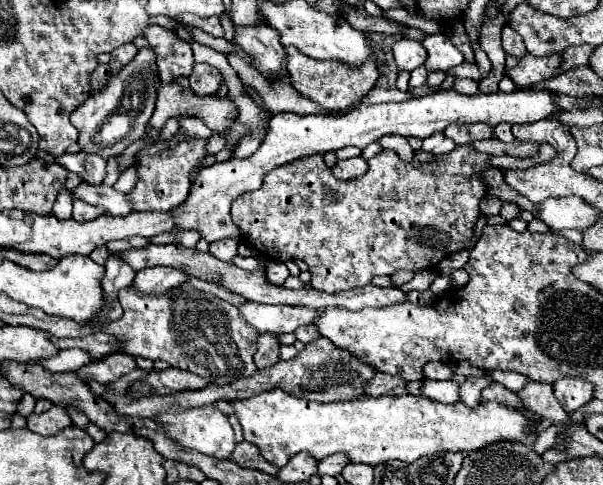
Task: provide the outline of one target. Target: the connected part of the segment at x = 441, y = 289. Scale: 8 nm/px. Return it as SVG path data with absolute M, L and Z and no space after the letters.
M440 274L432 284L430 284L430 290L434 292L434 294L444 294L446 290L450 290L452 288L452 278L448 276L448 274Z

